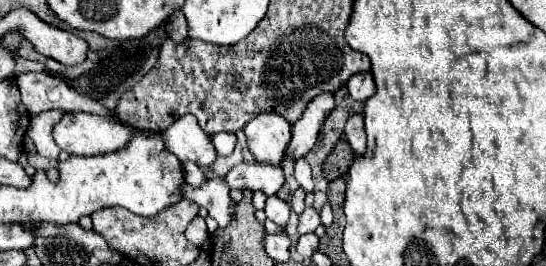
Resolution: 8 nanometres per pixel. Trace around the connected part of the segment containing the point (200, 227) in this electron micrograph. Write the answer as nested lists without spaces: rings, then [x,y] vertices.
[[[196,215],[188,223],[188,227],[186,227],[186,239],[192,241],[194,245],[198,245],[198,247],[202,247],[204,239],[208,239],[208,229],[206,229],[206,223],[204,223],[204,219],[200,215]]]

